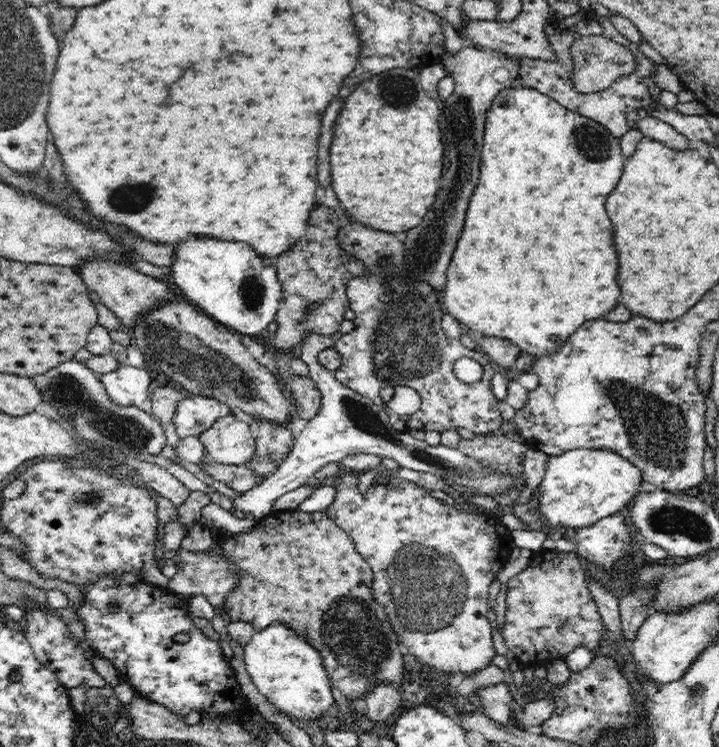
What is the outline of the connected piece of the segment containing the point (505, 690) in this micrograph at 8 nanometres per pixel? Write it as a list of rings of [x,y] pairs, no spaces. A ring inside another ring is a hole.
[[[508,682],[480,688],[475,690],[475,694],[482,701],[484,714],[497,723],[513,726],[513,714],[517,707],[513,706],[514,699],[509,692]]]

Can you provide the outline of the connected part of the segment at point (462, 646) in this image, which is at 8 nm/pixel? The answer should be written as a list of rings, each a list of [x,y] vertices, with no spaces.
[[[343,471],[338,476],[338,489],[334,503],[329,509],[330,516],[335,520],[337,526],[344,530],[354,543],[356,550],[364,557],[371,567],[374,581],[372,583],[372,594],[375,595],[376,602],[384,606],[384,610],[387,612],[388,618],[391,621],[391,625],[396,628],[393,632],[398,636],[398,640],[403,646],[406,644],[410,654],[414,654],[416,658],[422,660],[422,664],[428,664],[440,672],[448,672],[448,674],[470,674],[470,672],[478,672],[478,670],[484,670],[486,666],[492,664],[492,658],[496,656],[496,650],[494,649],[493,637],[492,637],[492,624],[488,619],[488,598],[490,594],[488,592],[488,586],[492,584],[492,581],[498,578],[502,568],[508,562],[508,555],[515,548],[512,541],[512,534],[510,530],[503,524],[501,520],[487,515],[475,515],[464,512],[463,510],[456,510],[449,504],[444,503],[430,495],[430,490],[421,487],[418,483],[413,483],[406,480],[401,480],[395,476],[390,478],[376,478],[369,486],[368,491],[364,494],[358,491],[359,474]]]

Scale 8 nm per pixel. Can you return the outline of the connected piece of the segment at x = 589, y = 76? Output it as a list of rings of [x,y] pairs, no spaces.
[[[599,35],[582,36],[574,41],[570,48],[572,56],[571,78],[574,91],[593,94],[610,88],[618,77],[627,75],[637,69],[634,55],[624,46]]]

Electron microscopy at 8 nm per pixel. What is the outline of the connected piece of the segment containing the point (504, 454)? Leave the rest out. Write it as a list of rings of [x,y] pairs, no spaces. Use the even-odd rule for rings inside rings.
[[[486,433],[486,436],[476,436],[474,440],[462,440],[458,442],[458,450],[466,457],[473,458],[477,464],[481,465],[486,472],[495,473],[497,476],[508,476],[510,484],[504,490],[498,492],[489,492],[486,497],[492,498],[498,507],[510,507],[514,502],[519,501],[519,494],[523,492],[527,485],[527,475],[524,474],[524,452],[529,449],[528,443],[524,438],[515,433],[509,433],[508,436],[494,436],[494,433]]]

